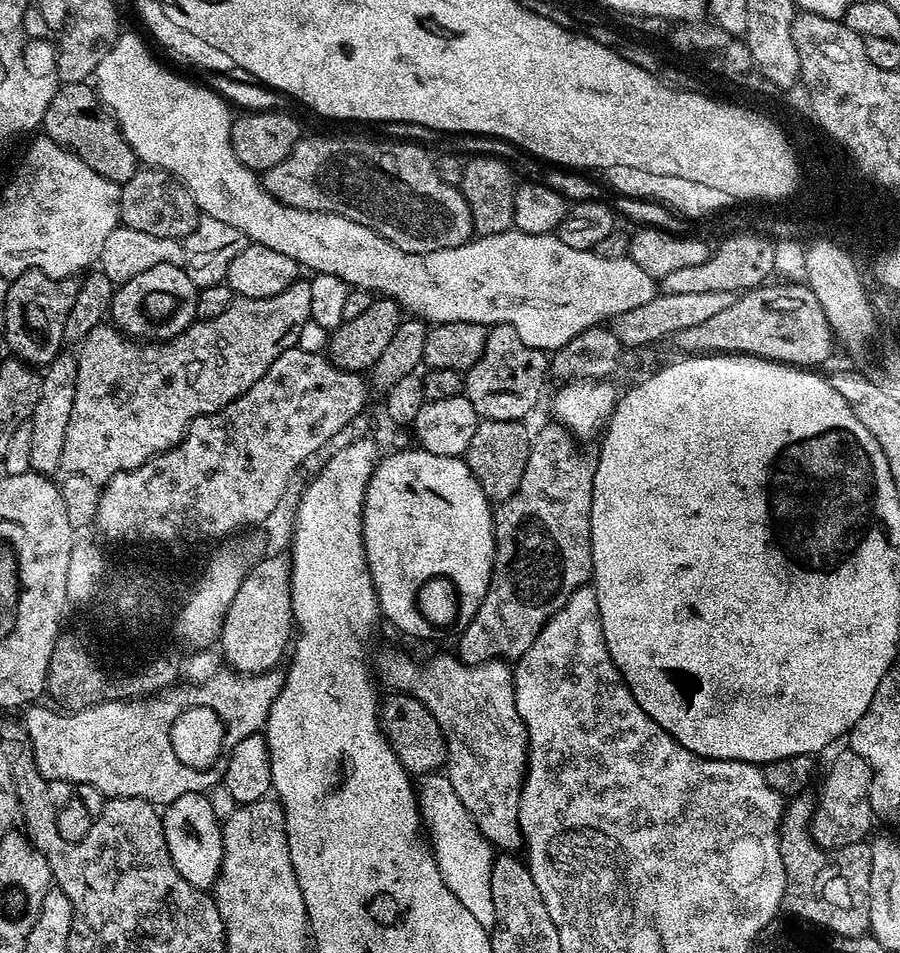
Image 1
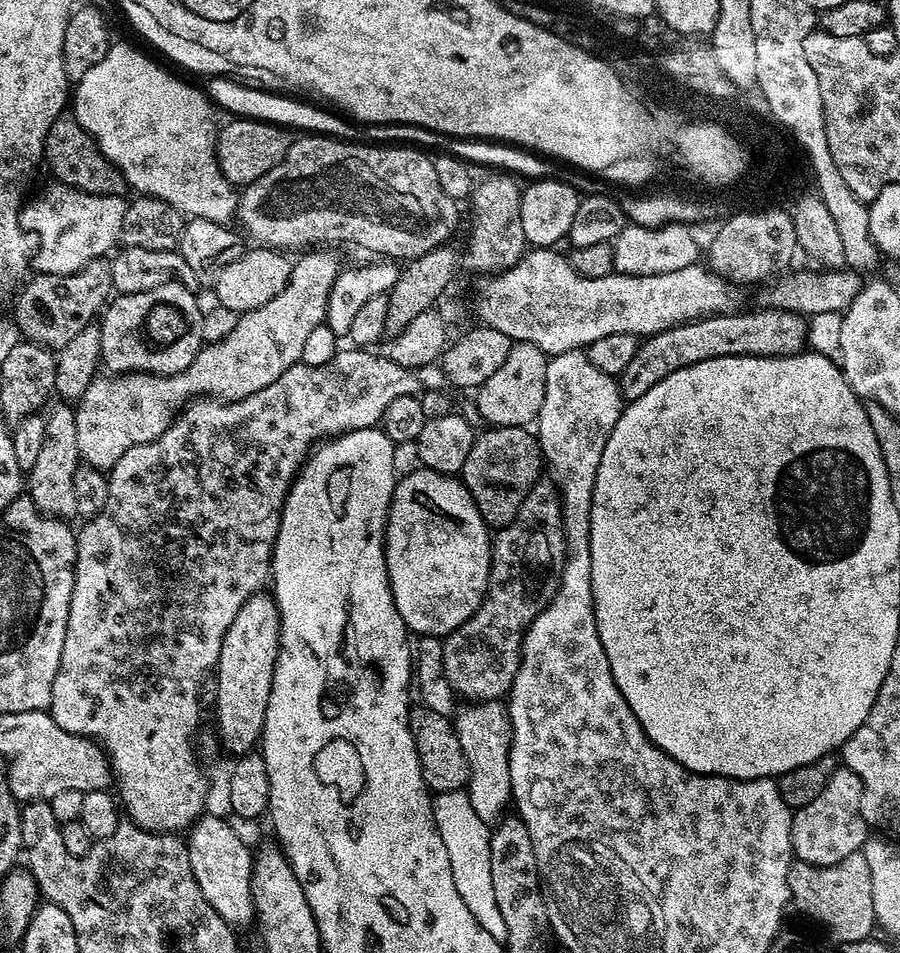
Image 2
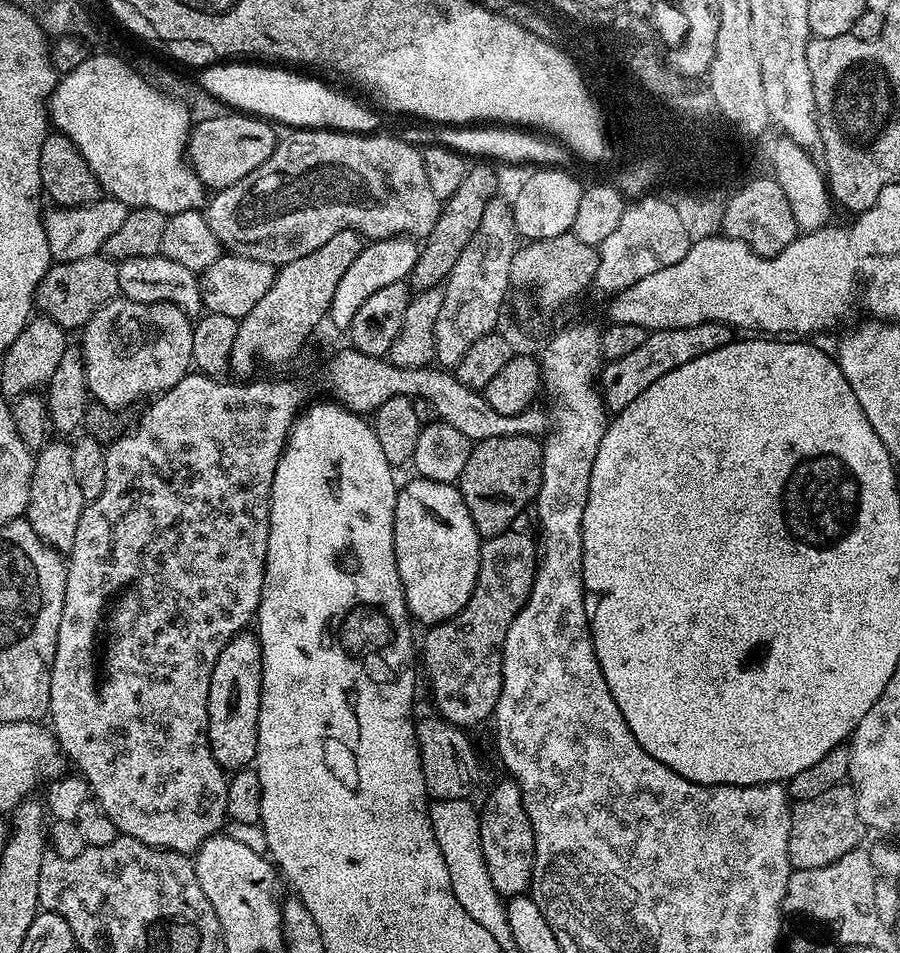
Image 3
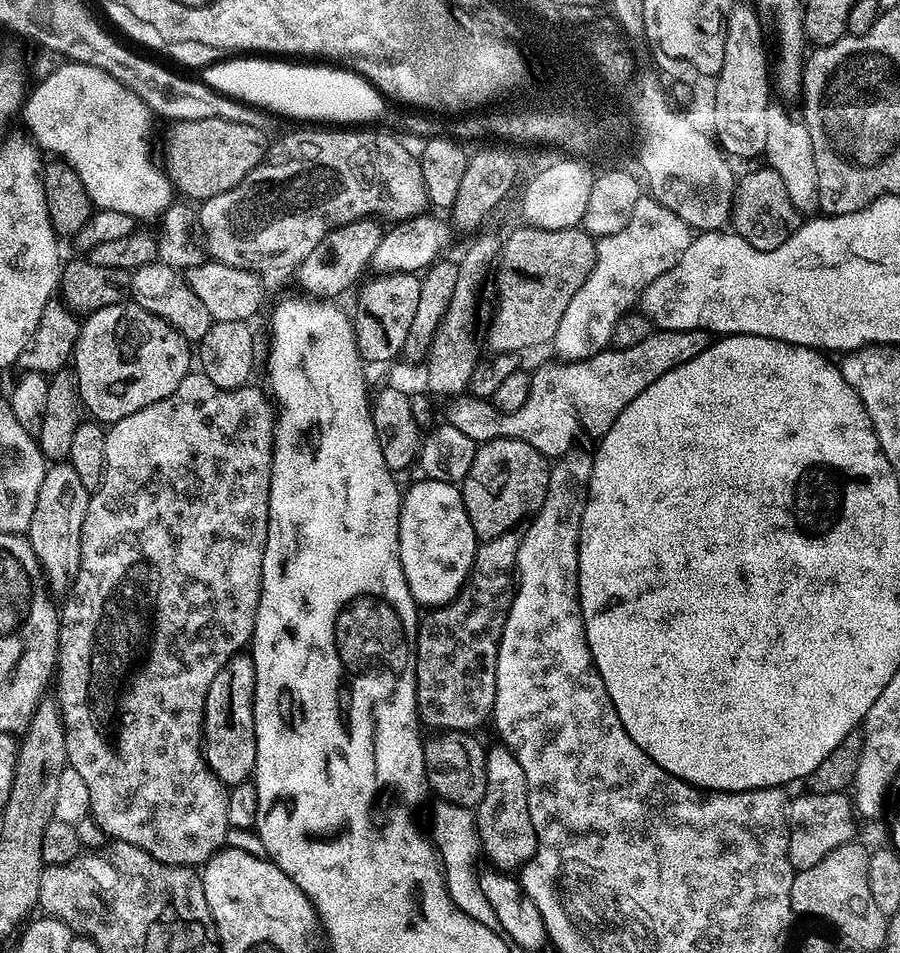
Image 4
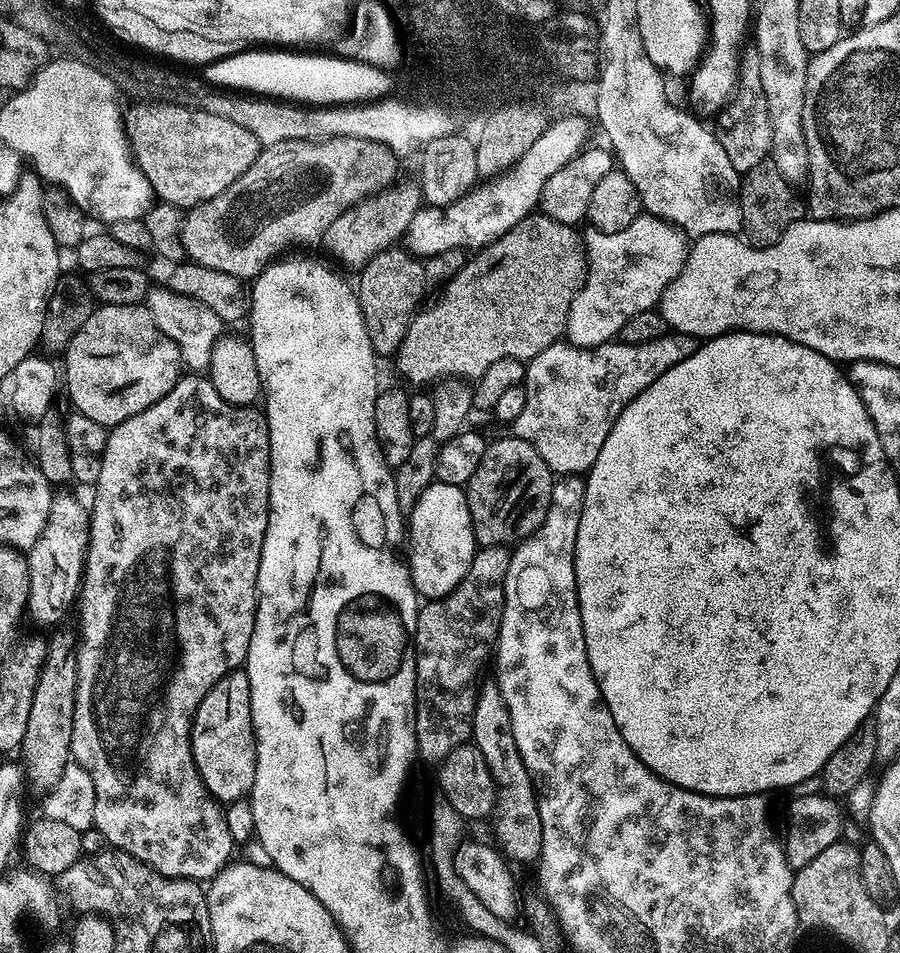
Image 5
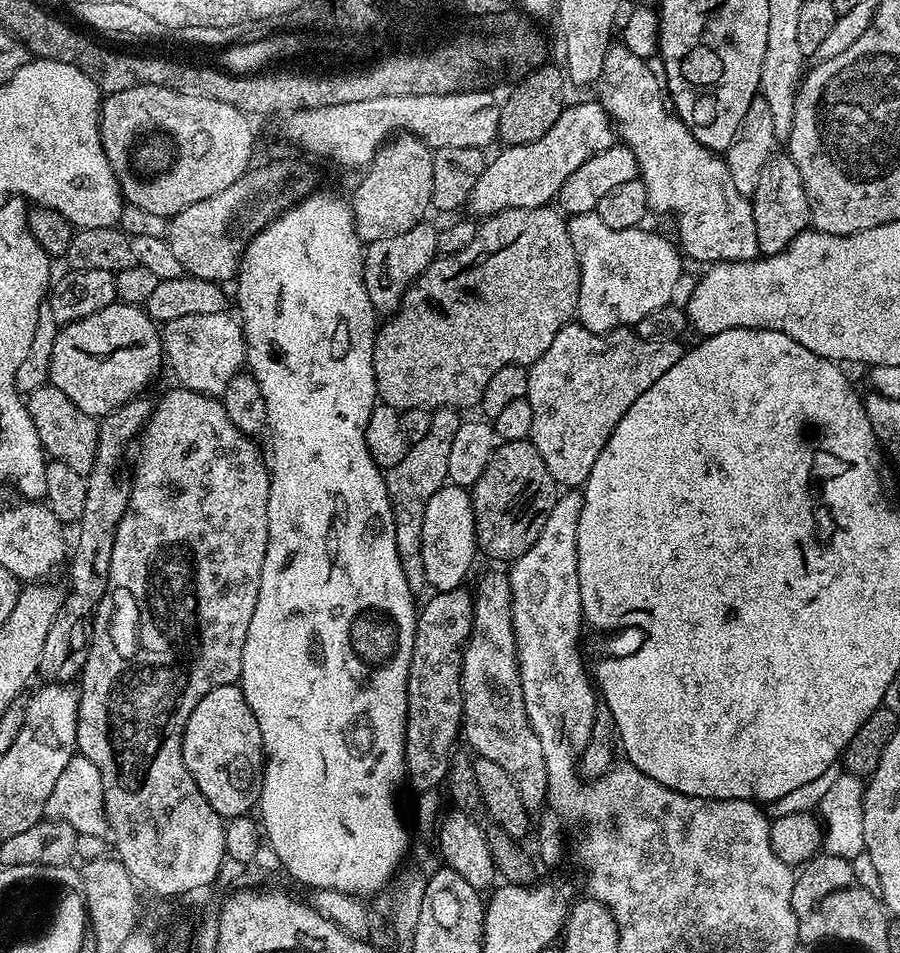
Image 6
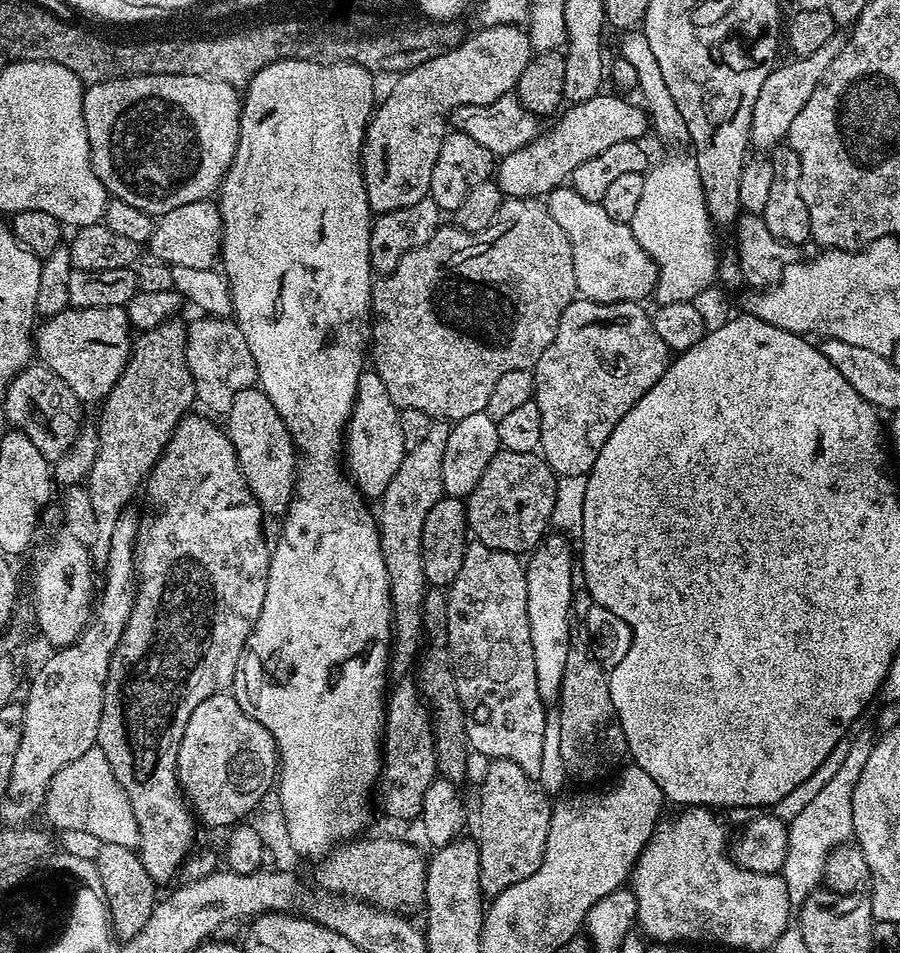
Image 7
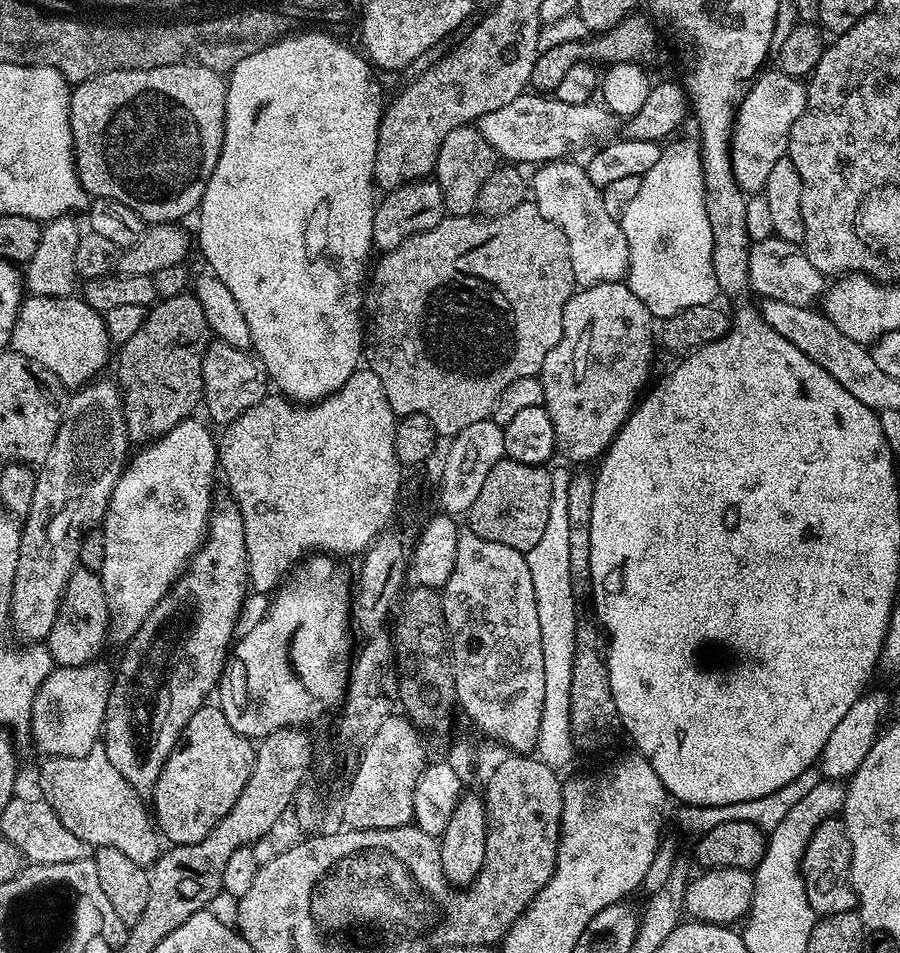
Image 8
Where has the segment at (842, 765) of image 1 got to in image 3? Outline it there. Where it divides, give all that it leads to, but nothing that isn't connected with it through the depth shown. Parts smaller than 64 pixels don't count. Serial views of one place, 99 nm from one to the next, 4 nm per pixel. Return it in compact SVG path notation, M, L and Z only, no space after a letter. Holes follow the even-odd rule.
M845 782L833 786L831 790L825 790L824 793L818 794L818 798L806 798L792 808L790 838L788 839L788 863L792 865L793 869L797 869L817 868L826 866L830 862L838 862L838 858L842 858L842 854L850 854L850 850L861 847L863 840L860 839L864 835L866 835L866 829L858 814L856 792L851 783Z

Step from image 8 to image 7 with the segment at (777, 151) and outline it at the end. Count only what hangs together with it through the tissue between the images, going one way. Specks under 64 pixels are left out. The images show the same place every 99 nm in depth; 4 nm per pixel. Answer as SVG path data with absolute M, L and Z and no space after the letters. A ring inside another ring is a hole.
M837 34L825 42L814 54L789 59L789 64L781 63L772 69L772 73L762 82L762 90L758 93L758 102L754 102L754 118L752 119L751 147L771 150L787 137L790 130L790 122L794 122L795 116L806 106L810 94L814 94L816 87L822 82L822 74L830 70L830 62L838 58L842 50L845 37Z

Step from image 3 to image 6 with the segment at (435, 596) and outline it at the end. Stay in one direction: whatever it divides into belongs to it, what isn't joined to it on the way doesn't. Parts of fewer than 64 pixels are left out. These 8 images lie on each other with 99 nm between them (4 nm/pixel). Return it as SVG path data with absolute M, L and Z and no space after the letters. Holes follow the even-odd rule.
M448 482L428 501L422 525L422 561L427 587L436 592L449 592L461 587L478 557L476 523L469 489Z

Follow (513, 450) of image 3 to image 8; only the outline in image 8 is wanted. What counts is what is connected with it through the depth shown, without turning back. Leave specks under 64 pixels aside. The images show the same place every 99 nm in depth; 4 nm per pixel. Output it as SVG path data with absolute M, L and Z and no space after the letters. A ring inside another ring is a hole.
M505 458L486 474L482 491L466 513L467 527L478 538L490 538L490 542L502 542L502 546L527 554L542 539L550 518L551 501L552 473L547 467Z

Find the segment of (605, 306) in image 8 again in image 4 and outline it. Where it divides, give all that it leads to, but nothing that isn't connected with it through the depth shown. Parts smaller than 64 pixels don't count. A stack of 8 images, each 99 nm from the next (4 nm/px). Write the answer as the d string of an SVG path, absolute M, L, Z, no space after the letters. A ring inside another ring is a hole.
M653 330L646 342L629 348L609 347L585 360L570 360L560 364L544 364L531 373L530 394L522 410L499 412L488 400L462 394L453 401L447 421L462 430L466 438L485 444L498 438L514 438L534 446L546 458L563 458L573 451L576 436L585 432L599 438L607 434L610 426L646 390L646 386L658 382L662 374L698 358L710 343L709 333L698 330Z

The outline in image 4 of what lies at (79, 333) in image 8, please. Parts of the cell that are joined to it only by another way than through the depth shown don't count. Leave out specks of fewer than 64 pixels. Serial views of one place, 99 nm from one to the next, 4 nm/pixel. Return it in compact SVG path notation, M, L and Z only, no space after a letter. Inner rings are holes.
M134 302L91 313L80 325L74 353L74 375L83 411L89 412L93 421L111 426L166 398L166 394L174 394L194 364L193 349L188 348L190 341L178 329Z

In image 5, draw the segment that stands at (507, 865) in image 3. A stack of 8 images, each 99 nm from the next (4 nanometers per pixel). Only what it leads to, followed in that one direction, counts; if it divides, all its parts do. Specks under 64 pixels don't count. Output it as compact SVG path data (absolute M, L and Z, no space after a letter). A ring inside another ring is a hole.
M495 682L481 683L476 689L476 709L472 715L470 740L478 750L482 750L482 758L486 758L486 766L490 766L490 774L496 780L498 811L494 821L496 820L496 836L500 840L499 847L503 855L514 862L539 861L542 850L542 818L538 785L518 750L518 742L514 740L514 730L510 724L510 710L506 708L502 690L498 690Z

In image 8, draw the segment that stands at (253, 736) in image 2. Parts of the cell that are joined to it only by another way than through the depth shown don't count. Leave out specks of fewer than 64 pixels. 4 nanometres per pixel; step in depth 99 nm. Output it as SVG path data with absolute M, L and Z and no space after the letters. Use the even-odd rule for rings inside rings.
M206 702L193 714L170 758L166 758L166 766L162 766L162 774L158 774L155 790L150 793L154 823L169 845L198 843L214 830L220 819L226 818L254 770L256 749L257 745L249 737L238 734L238 730L230 726L226 714L215 703Z

